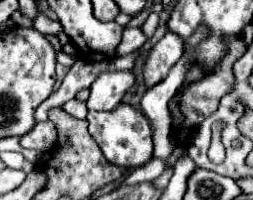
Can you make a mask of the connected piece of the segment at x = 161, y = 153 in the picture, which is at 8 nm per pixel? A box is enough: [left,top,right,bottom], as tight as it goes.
[141,27,205,161]

